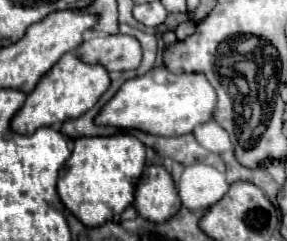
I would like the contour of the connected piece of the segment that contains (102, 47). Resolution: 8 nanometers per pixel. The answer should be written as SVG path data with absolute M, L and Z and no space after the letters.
M93 35L87 37L75 51L85 63L97 63L107 71L137 69L141 63L141 45L129 35Z

